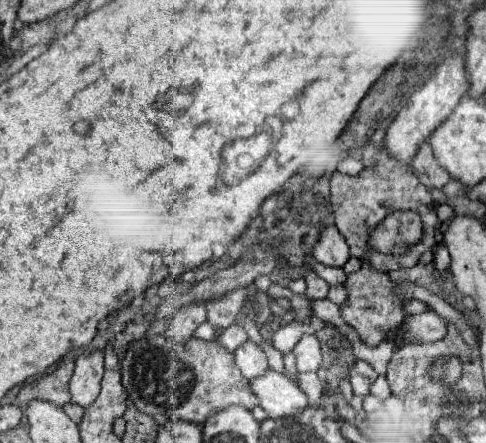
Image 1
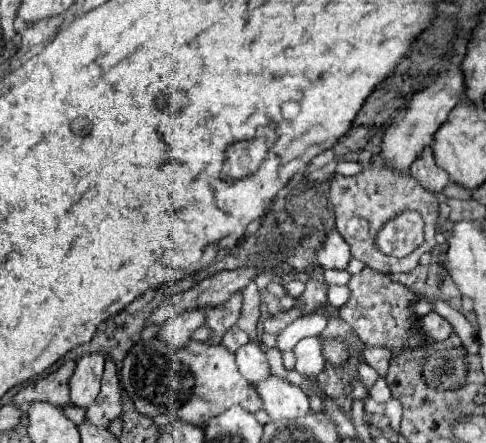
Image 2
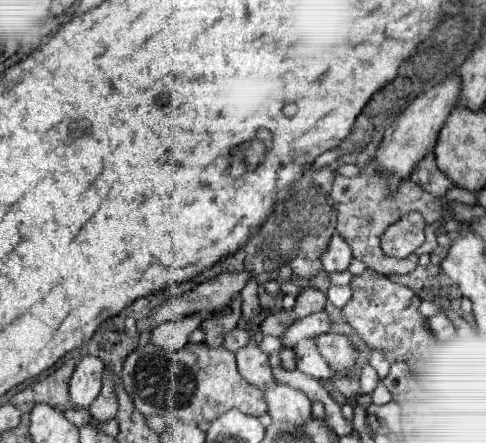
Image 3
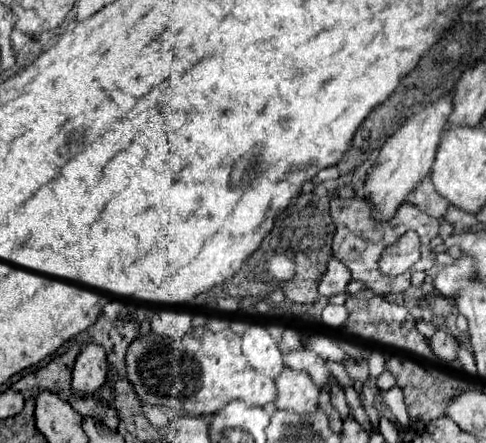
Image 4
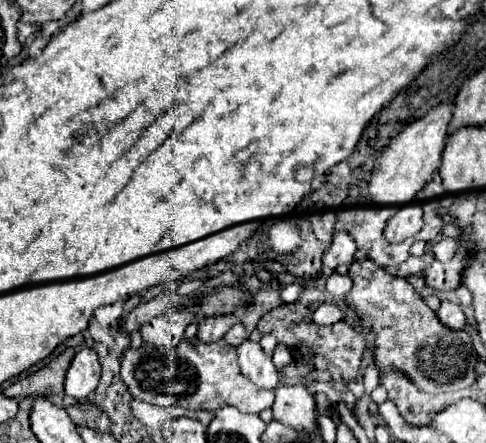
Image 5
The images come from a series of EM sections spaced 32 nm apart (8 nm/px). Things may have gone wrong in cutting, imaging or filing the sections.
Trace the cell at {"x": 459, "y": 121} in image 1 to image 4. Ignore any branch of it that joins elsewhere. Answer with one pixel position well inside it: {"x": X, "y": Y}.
{"x": 464, "y": 166}

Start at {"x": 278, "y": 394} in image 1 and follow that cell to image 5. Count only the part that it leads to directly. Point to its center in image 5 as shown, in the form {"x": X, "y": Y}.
{"x": 294, "y": 405}

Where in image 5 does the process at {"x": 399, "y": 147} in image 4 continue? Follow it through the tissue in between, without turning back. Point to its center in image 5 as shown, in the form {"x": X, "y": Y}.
{"x": 415, "y": 156}

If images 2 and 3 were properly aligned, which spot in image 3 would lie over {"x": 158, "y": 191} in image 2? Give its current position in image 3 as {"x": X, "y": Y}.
{"x": 158, "y": 191}

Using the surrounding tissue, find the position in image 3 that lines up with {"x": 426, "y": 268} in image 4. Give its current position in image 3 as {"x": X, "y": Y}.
{"x": 430, "y": 251}

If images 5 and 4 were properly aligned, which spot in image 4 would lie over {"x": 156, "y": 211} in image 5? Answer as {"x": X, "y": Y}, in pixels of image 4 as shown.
{"x": 151, "y": 215}

